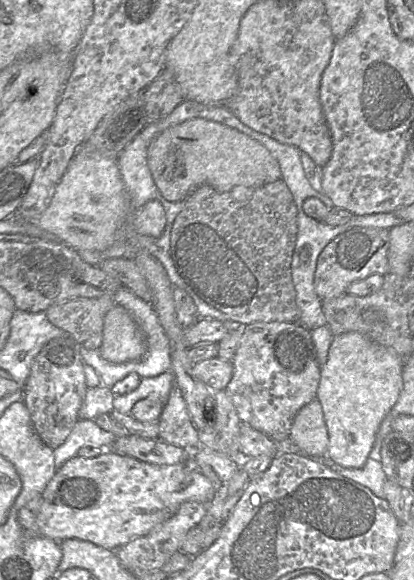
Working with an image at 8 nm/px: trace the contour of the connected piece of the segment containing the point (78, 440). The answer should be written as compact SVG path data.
M93 419L79 420L67 440L54 449L56 467L59 468L70 458L77 456L82 447L111 448L114 440L115 435L99 427Z

